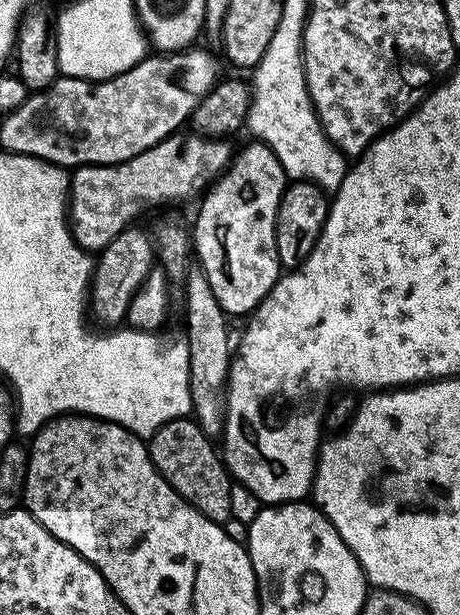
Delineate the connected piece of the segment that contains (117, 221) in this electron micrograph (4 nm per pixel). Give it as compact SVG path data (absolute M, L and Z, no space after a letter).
M178 132L165 138L159 144L155 144L151 148L147 148L147 152L139 152L139 156L135 156L130 162L120 162L117 166L79 166L72 171L69 179L69 208L67 217L69 219L69 230L73 233L73 239L79 243L84 250L90 252L100 252L103 248L107 248L107 244L111 244L111 240L115 240L115 236L119 236L119 232L134 225L133 218L140 216L144 210L153 210L156 206L165 206L168 202L181 202L184 198L189 198L193 193L204 191L207 184L212 183L214 179L225 173L225 167L231 161L231 150L229 154L228 141L222 140L220 137L202 137L194 132L187 133L184 138L184 133Z

